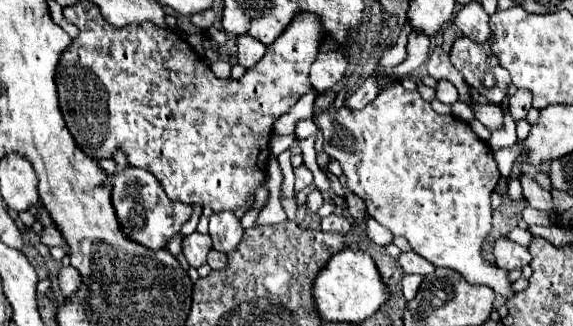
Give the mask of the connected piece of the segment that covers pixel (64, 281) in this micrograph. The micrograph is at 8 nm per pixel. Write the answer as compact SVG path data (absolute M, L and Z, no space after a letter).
M63 267L59 271L59 289L65 297L69 297L71 293L75 293L75 289L79 289L81 285L81 277L77 273L77 269L73 267Z

